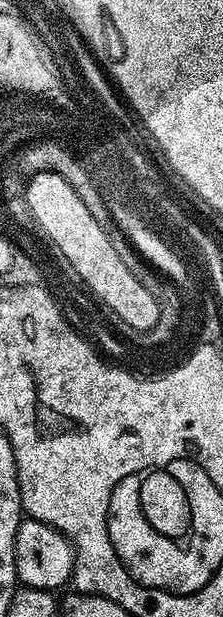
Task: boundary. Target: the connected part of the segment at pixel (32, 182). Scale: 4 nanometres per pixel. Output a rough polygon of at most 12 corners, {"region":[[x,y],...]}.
{"region":[[57,173],[24,199],[37,227],[124,321],[156,305]]}

